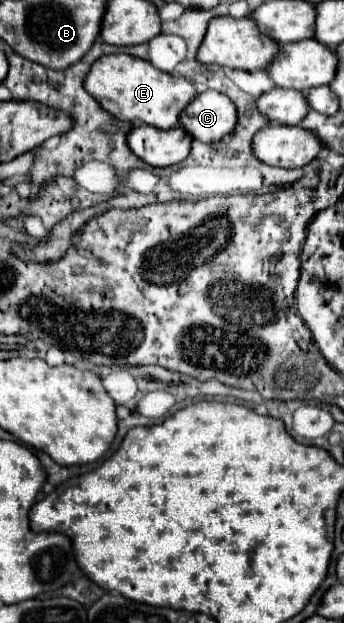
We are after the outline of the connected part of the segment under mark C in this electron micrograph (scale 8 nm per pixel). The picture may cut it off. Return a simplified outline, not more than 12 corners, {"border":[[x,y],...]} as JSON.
{"border":[[216,90],[182,112],[192,138],[212,144],[234,132],[234,102]]}

